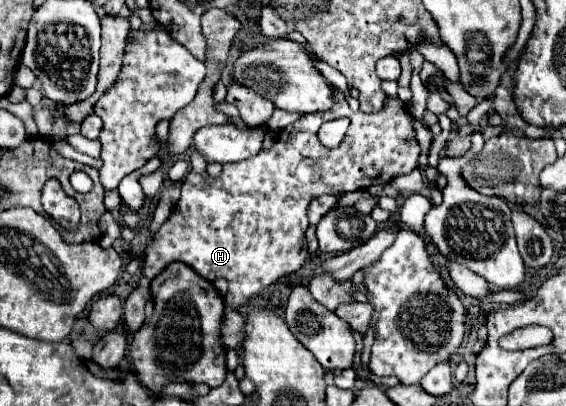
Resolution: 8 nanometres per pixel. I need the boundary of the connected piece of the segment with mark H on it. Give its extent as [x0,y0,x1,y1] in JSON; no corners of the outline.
[143,90,421,310]

